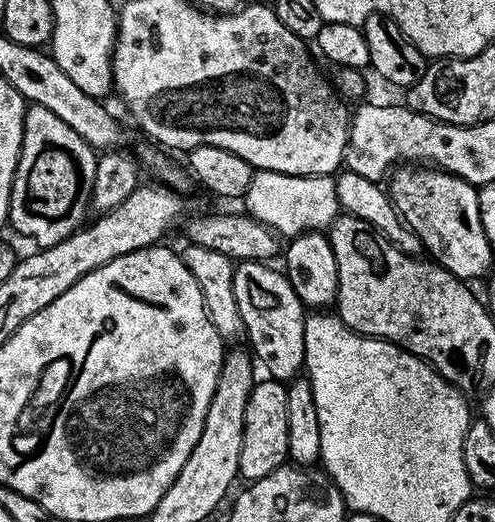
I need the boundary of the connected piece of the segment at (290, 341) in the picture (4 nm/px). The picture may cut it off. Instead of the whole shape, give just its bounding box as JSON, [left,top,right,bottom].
[232,261,306,382]

